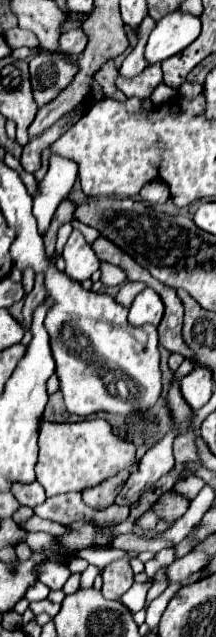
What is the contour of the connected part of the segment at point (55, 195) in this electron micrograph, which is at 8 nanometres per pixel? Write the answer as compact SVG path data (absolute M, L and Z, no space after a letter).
M51 154L49 170L45 178L39 182L37 192L33 194L33 216L37 220L41 236L45 236L45 232L49 230L49 224L59 204L69 198L69 192L79 172L77 168L79 166L75 160L67 160L59 154Z

